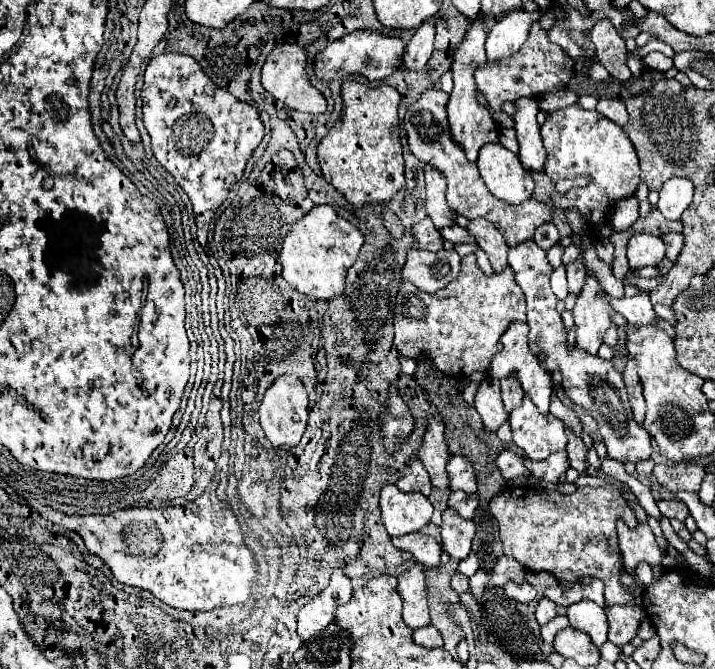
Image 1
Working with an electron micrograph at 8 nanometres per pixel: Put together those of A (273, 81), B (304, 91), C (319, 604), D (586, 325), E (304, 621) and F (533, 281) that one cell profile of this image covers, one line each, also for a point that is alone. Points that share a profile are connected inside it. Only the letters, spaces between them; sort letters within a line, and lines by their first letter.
A B
C E
D
F

